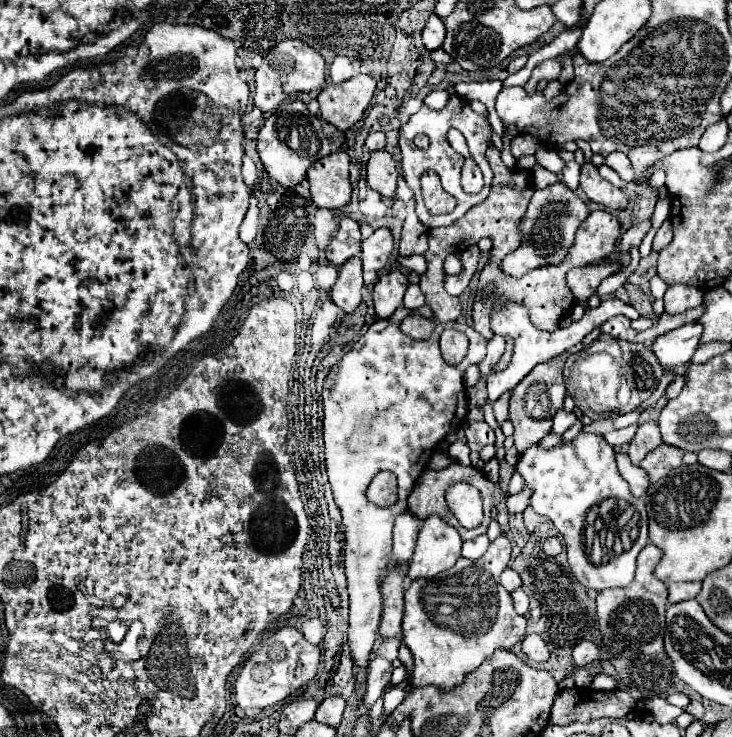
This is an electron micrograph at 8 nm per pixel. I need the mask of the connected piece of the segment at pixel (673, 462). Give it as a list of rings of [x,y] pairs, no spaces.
[[[660,444],[656,450],[646,454],[646,458],[640,462],[640,466],[648,472],[650,482],[658,482],[670,470],[674,470],[676,466],[682,464],[682,456],[684,456],[684,450]]]

